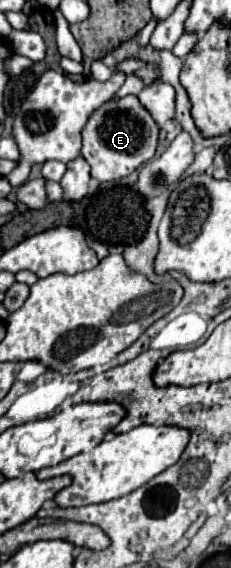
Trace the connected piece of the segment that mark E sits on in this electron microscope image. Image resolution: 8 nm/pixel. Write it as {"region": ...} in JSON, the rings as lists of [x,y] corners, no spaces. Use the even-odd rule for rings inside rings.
{"region":[[[125,96],[121,100],[105,102],[83,128],[83,158],[91,166],[91,176],[99,182],[119,180],[137,170],[143,162],[155,156],[159,126],[151,114],[141,106],[137,96]]]}

